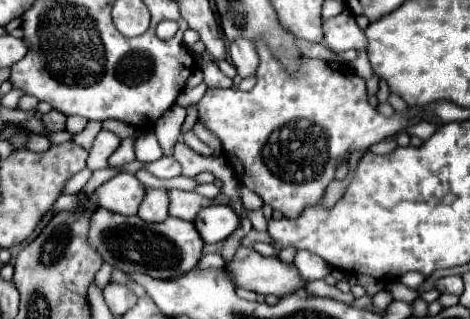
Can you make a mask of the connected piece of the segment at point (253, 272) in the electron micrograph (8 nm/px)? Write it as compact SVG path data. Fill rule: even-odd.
M237 248L235 258L227 264L233 272L239 288L253 290L257 294L275 294L283 298L305 290L305 280L299 278L299 270L293 264L279 260L279 256L263 256L253 248Z

